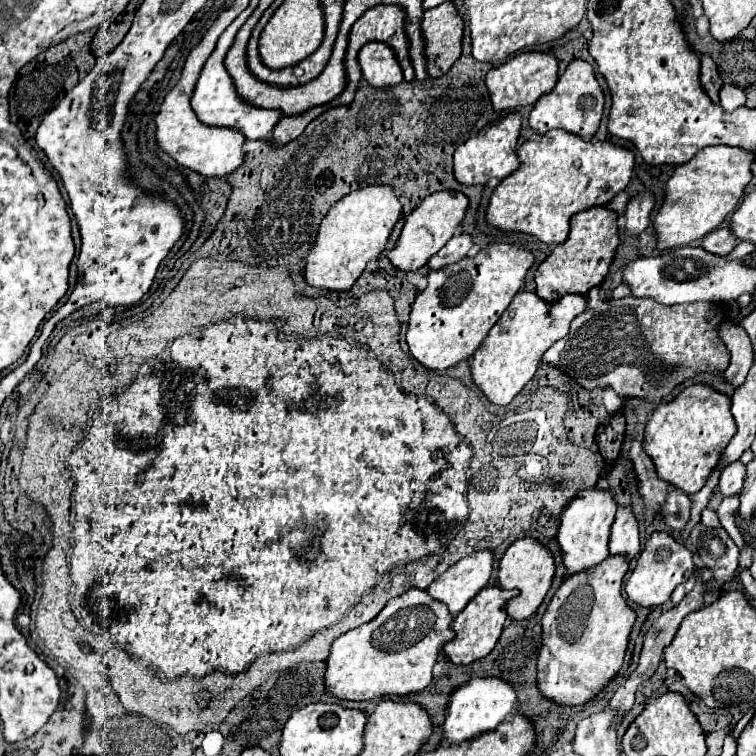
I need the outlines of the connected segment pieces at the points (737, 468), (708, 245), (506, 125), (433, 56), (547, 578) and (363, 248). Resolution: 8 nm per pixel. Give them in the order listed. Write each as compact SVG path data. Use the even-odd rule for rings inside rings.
M740 461L730 463L730 465L722 471L722 475L720 475L718 489L722 491L722 495L734 495L734 493L740 493L744 475L746 475L746 465L744 465L744 463L740 463Z
M720 227L720 229L714 229L712 233L708 233L702 241L702 247L710 253L716 253L716 255L728 255L740 241L734 237L732 229L730 227Z
M508 113L506 117L478 131L474 137L470 137L454 151L454 177L464 185L484 185L490 177L504 179L510 173L514 173L516 167L520 165L520 159L516 153L520 129L522 129L522 115Z
M454 1L442 3L442 7L434 7L424 11L422 17L422 33L426 39L426 57L428 57L428 75L440 77L444 75L462 53L462 35L464 35L464 19L460 17Z
M522 537L516 539L504 553L502 561L500 561L500 569L498 569L498 585L502 589L518 589L520 595L510 599L508 603L508 615L512 619L526 619L530 617L540 603L544 601L552 579L556 575L556 563L554 563L554 555L548 547L544 547L538 539L534 537Z
M366 185L342 197L320 223L312 253L306 257L306 281L330 291L348 291L366 265L380 257L400 217L402 205L390 185Z

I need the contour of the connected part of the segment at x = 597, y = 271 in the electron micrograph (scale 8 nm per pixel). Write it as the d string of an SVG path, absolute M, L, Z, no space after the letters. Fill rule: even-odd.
M608 205L590 207L590 211L582 211L574 215L570 221L570 235L564 243L556 245L554 251L546 257L546 261L536 271L536 293L544 301L556 301L566 293L586 295L594 285L600 285L606 277L610 265L614 263L614 255L620 247L620 227L618 213Z

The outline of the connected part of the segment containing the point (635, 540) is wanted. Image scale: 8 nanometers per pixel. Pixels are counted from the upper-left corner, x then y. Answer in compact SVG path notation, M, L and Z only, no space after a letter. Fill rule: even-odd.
M620 507L616 513L616 521L610 533L610 553L622 553L634 557L640 549L640 531L638 519L632 507Z

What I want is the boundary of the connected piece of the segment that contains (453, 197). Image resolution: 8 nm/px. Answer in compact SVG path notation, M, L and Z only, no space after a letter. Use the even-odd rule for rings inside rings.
M438 191L426 197L406 219L402 235L392 251L388 251L388 259L392 261L394 267L400 267L404 271L414 271L422 265L428 263L428 259L438 253L450 237L454 237L456 229L464 221L464 215L468 211L470 199L462 195L460 191Z

